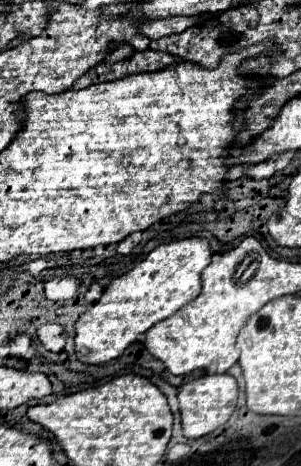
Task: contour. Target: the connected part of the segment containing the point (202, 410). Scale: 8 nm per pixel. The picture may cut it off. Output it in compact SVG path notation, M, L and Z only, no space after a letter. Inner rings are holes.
M206 374L178 388L178 402L182 414L182 432L186 438L200 438L224 426L232 416L238 400L238 382L230 374Z

